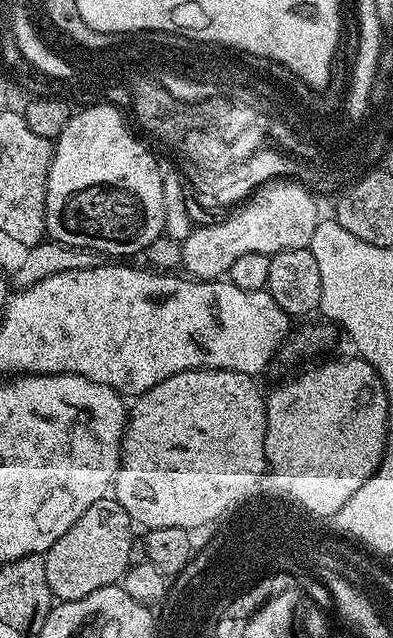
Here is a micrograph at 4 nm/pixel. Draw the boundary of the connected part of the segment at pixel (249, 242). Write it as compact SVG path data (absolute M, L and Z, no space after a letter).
M292 179L264 184L241 207L231 211L227 220L219 224L206 224L203 228L202 225L195 227L190 237L181 241L181 267L186 268L185 275L195 280L217 280L225 277L232 262L243 254L271 257L283 250L309 248L320 219L314 197L315 193L310 188Z

